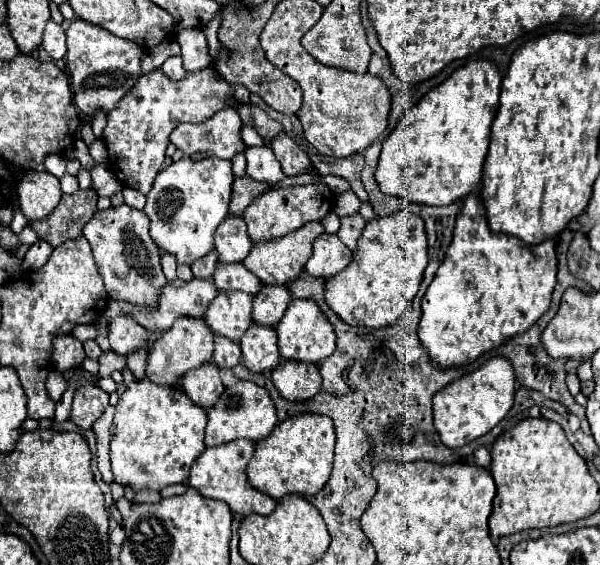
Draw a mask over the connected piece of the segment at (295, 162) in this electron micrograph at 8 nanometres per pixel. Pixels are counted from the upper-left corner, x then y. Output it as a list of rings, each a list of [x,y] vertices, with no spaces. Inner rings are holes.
[[[281,132],[279,136],[275,136],[271,140],[271,150],[275,152],[275,156],[287,176],[297,176],[311,168],[311,162],[307,158],[307,154],[303,152],[303,148],[299,144],[295,144],[285,132]]]

